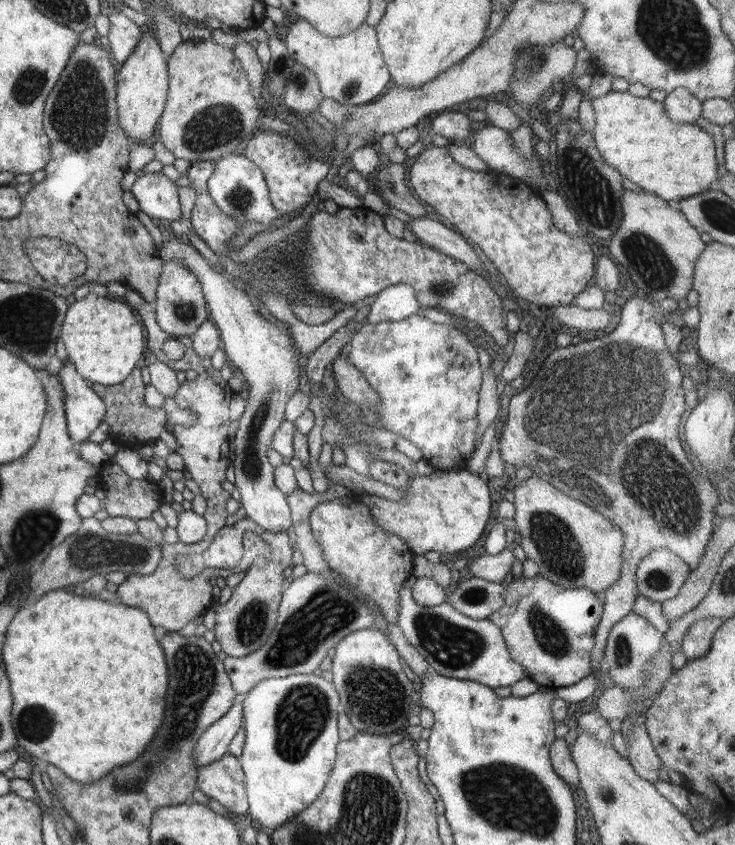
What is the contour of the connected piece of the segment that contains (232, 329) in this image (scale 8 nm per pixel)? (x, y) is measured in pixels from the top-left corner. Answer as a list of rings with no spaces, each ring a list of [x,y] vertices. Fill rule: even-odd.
[[[175,237],[162,242],[158,249],[162,261],[175,259],[185,265],[199,282],[206,308],[217,331],[222,351],[232,369],[238,369],[249,385],[244,411],[238,419],[234,443],[235,458],[231,465],[235,489],[239,491],[239,504],[247,519],[262,530],[271,533],[286,532],[292,525],[286,496],[274,486],[273,466],[268,462],[266,451],[271,448],[273,433],[283,420],[285,402],[299,390],[300,371],[303,369],[301,354],[295,350],[285,326],[277,328],[257,312],[252,296],[235,288],[234,281],[215,268],[189,243],[177,242]]]

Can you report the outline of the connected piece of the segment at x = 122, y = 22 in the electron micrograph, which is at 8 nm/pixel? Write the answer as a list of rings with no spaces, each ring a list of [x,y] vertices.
[[[107,13],[110,25],[107,37],[110,55],[123,64],[128,54],[134,50],[142,36],[142,28],[137,27],[122,13]]]

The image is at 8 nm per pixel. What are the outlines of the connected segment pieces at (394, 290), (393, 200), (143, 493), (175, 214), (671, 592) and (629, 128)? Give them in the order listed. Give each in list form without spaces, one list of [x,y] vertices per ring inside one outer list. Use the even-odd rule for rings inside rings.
[[[395,284],[381,290],[363,323],[375,324],[383,321],[398,321],[417,314],[420,304],[414,296],[414,291],[405,284]]]
[[[379,163],[374,173],[368,178],[371,191],[390,207],[405,212],[409,217],[431,216],[431,212],[421,202],[415,200],[405,187],[403,166],[395,163]]]
[[[115,462],[99,466],[98,484],[105,491],[103,508],[109,517],[126,517],[131,521],[151,519],[160,505],[155,483],[148,479],[129,478]]]
[[[161,171],[145,173],[133,182],[129,190],[138,202],[138,210],[149,218],[179,220],[179,199],[177,187]]]
[[[655,550],[645,556],[635,569],[638,594],[661,603],[678,593],[689,573],[689,568],[671,552]]]
[[[609,91],[603,96],[591,100],[595,116],[592,140],[599,155],[611,168],[615,168],[621,176],[659,196],[661,200],[680,200],[697,193],[707,191],[716,185],[717,162],[715,161],[714,144],[711,135],[696,124],[675,123],[665,114],[663,103],[639,98],[625,92]]]

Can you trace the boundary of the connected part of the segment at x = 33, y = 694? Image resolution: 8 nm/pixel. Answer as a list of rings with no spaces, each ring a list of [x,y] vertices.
[[[55,589],[41,595],[35,602],[28,601],[13,616],[5,632],[4,646],[5,669],[9,668],[9,680],[13,680],[13,722],[17,744],[25,749],[34,760],[46,761],[49,765],[57,768],[71,780],[78,783],[91,784],[97,779],[104,777],[117,766],[124,766],[131,760],[135,760],[143,746],[149,744],[149,740],[155,734],[155,728],[161,724],[163,716],[163,696],[167,686],[167,668],[165,658],[159,642],[155,639],[154,627],[149,623],[147,614],[140,608],[131,608],[124,604],[111,603],[93,598],[90,595],[74,595],[70,589]]]

